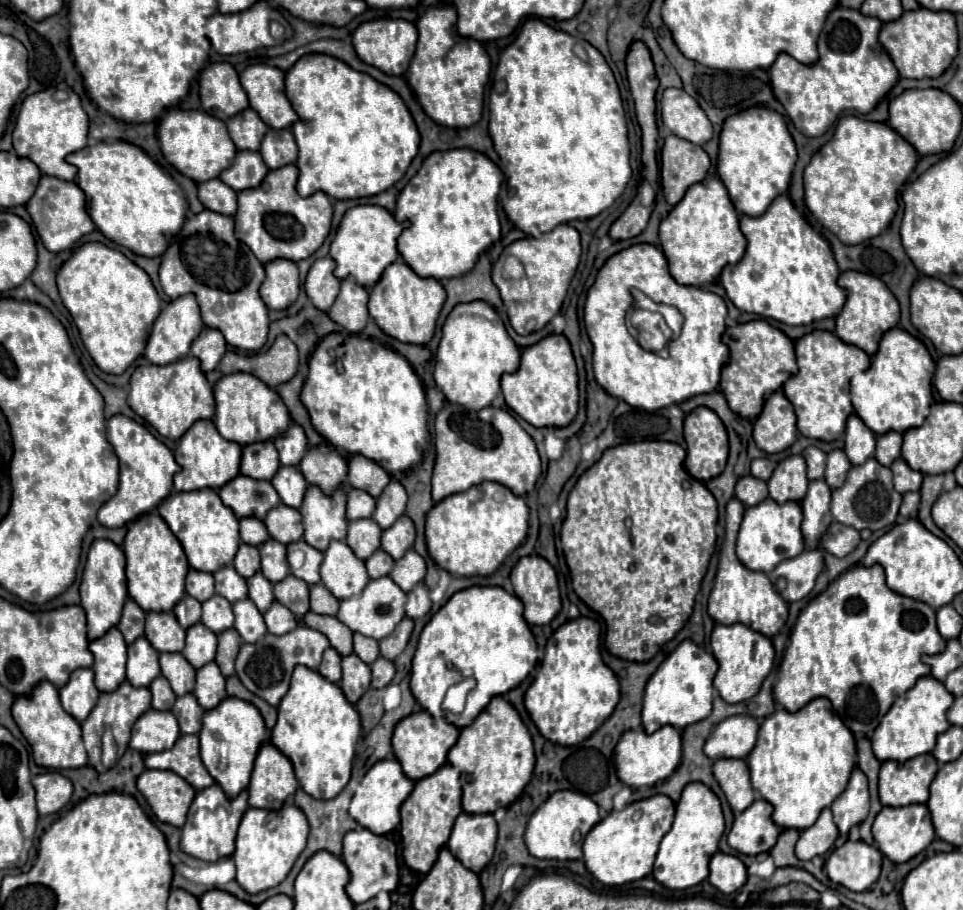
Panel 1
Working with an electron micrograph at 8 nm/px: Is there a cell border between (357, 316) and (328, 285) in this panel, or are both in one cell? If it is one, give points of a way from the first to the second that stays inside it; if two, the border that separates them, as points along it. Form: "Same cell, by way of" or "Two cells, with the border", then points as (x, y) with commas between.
Two cells, with the border (327, 313), (329, 312), (329, 309), (333, 306), (333, 303), (335, 303), (335, 299), (337, 298), (338, 292), (341, 288), (341, 281)

